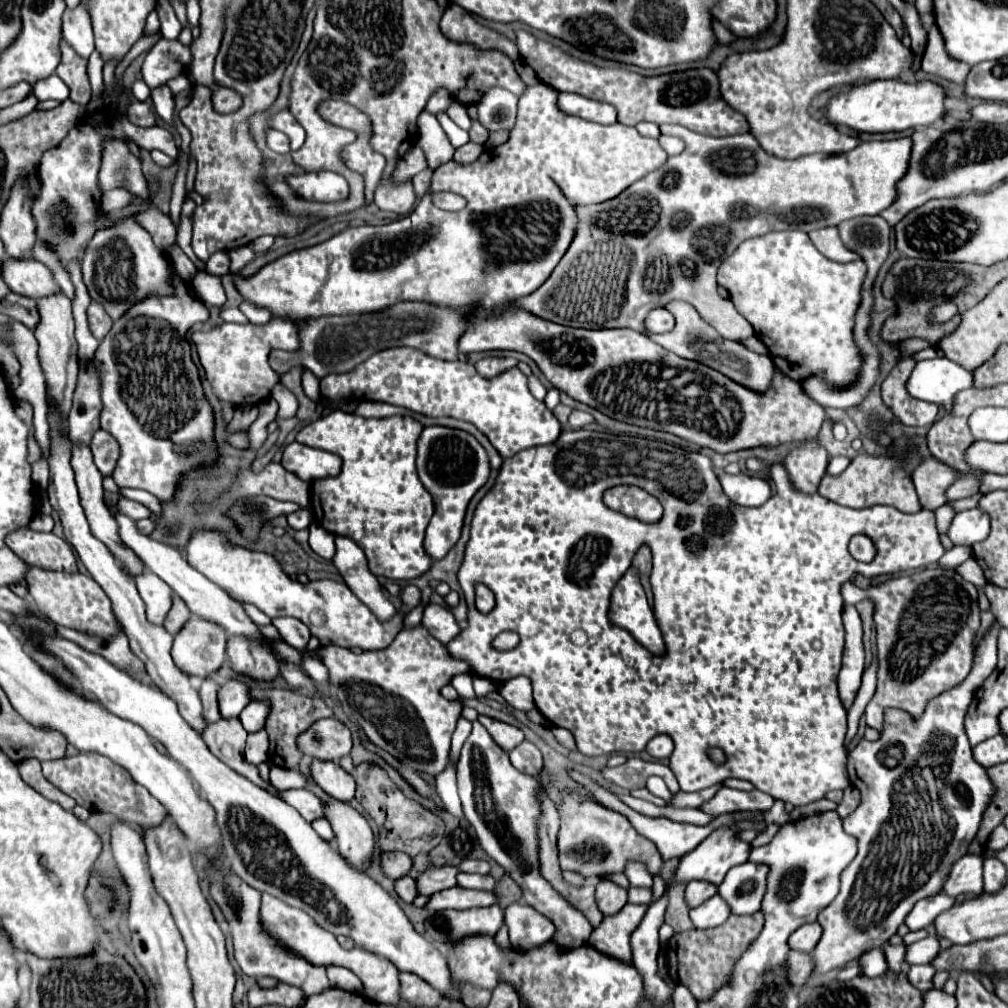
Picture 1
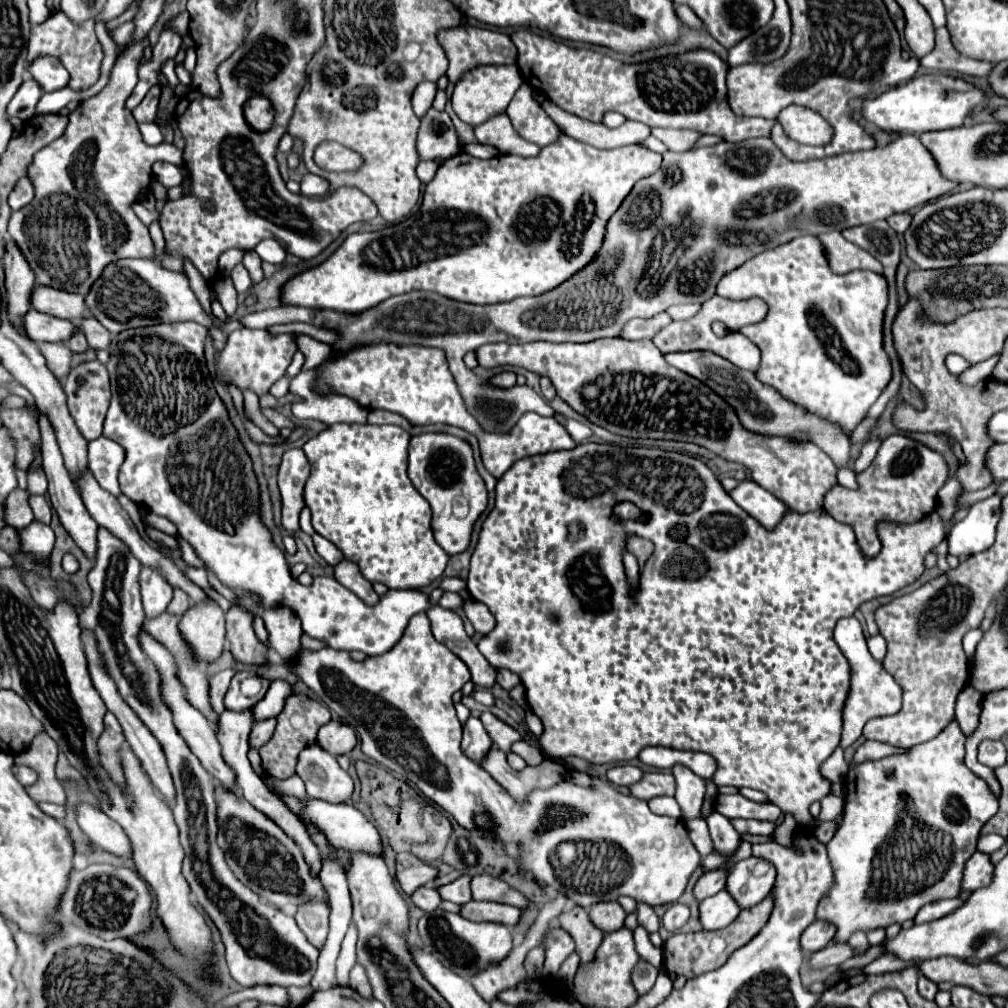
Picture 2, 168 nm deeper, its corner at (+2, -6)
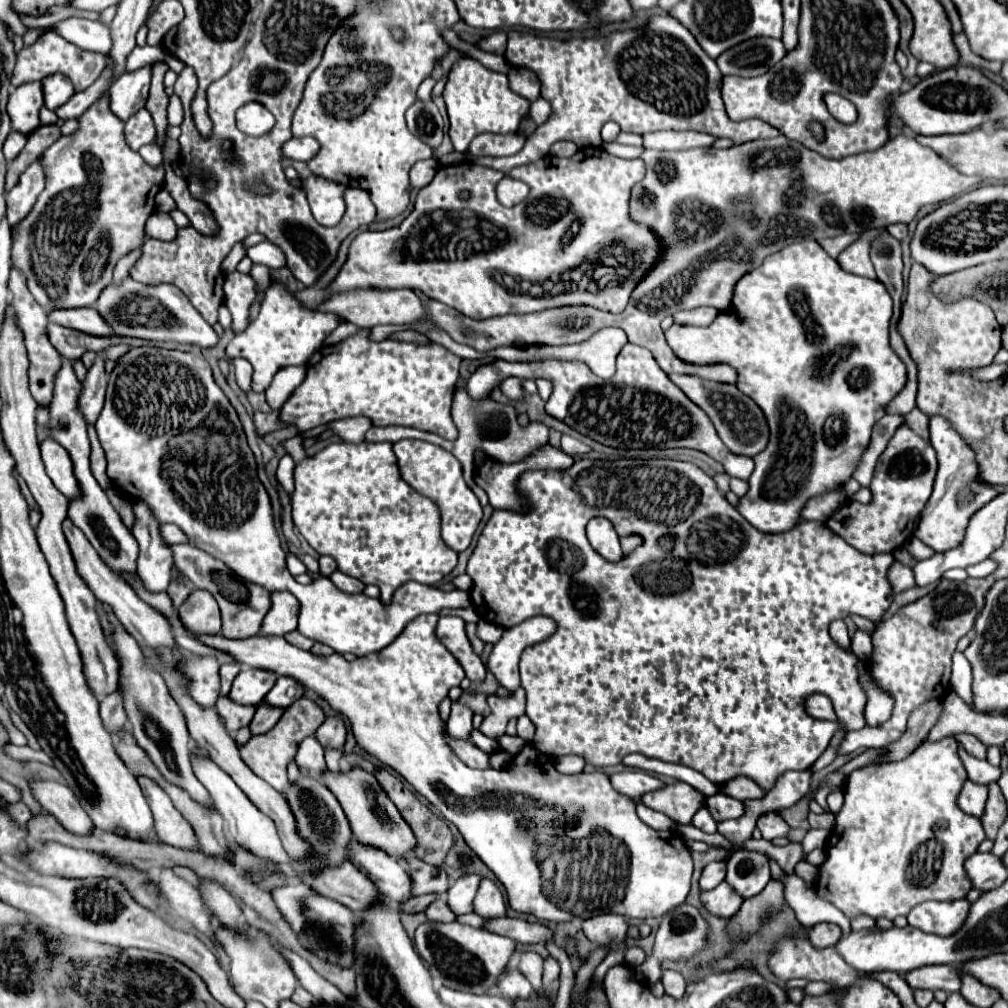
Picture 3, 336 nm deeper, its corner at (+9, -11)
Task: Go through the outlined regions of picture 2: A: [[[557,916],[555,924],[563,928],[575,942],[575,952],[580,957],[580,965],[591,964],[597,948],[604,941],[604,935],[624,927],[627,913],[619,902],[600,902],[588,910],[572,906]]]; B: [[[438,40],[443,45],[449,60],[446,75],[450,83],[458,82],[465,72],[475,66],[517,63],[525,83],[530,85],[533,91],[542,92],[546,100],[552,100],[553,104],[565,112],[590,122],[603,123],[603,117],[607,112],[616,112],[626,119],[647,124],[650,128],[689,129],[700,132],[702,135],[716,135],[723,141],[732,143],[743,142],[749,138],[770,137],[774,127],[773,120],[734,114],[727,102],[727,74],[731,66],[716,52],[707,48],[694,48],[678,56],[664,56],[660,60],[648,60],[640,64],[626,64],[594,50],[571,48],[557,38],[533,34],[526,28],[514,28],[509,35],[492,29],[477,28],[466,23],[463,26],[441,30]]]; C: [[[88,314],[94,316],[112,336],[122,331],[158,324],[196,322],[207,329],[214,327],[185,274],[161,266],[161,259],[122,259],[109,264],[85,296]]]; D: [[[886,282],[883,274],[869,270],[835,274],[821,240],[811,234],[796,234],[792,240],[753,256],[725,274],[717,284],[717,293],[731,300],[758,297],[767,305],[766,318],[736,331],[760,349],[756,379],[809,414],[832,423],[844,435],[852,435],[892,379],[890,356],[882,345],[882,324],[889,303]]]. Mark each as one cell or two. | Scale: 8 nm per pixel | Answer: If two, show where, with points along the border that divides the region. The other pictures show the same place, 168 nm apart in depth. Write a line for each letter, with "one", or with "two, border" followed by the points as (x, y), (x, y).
A: two, border (588, 910), (589, 919), (604, 934)
B: two, border (511, 35), (510, 39), (516, 49), (517, 62)
C: one
D: one

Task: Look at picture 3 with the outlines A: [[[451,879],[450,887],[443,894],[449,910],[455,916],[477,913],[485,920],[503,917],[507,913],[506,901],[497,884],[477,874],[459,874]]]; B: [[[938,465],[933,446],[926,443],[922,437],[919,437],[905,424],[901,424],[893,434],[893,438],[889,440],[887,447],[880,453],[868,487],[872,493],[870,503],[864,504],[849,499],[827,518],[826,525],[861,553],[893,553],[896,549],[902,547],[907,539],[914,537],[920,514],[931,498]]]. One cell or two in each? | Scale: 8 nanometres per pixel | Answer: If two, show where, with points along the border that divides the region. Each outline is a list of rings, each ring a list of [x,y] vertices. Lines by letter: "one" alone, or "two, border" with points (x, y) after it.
A: two, border (482, 878), (472, 901), (474, 911)
B: one

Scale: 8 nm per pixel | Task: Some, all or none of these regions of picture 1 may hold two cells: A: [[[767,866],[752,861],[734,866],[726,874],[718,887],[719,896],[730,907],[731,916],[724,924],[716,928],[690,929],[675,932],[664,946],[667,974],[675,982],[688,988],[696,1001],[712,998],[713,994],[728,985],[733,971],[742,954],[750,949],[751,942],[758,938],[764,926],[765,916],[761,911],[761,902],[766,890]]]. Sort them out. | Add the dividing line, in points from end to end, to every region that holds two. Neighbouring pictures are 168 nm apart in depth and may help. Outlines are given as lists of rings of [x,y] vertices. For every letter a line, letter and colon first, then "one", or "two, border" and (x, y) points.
A: two, border (760, 911), (747, 915), (731, 914)

